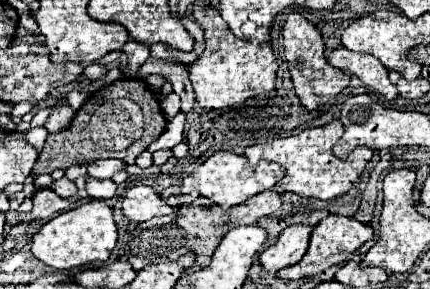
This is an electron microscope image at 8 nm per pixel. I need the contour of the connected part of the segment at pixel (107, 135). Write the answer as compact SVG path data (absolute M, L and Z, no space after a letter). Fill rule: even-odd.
M120 78L114 84L100 88L98 92L90 94L82 106L84 108L76 112L70 128L46 138L40 158L32 170L32 178L40 174L52 174L56 168L68 170L74 164L90 164L98 158L118 158L126 164L134 164L138 154L144 152L148 144L166 130L168 124L156 94L146 86L144 80L138 78Z

